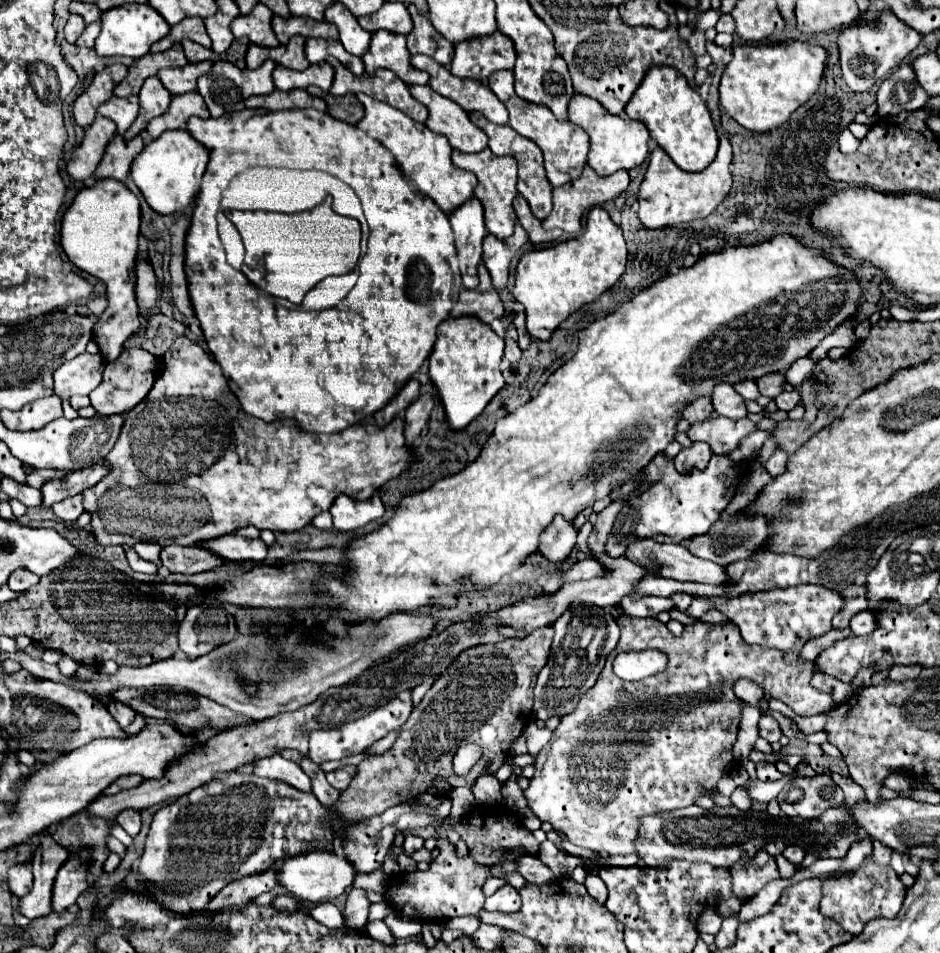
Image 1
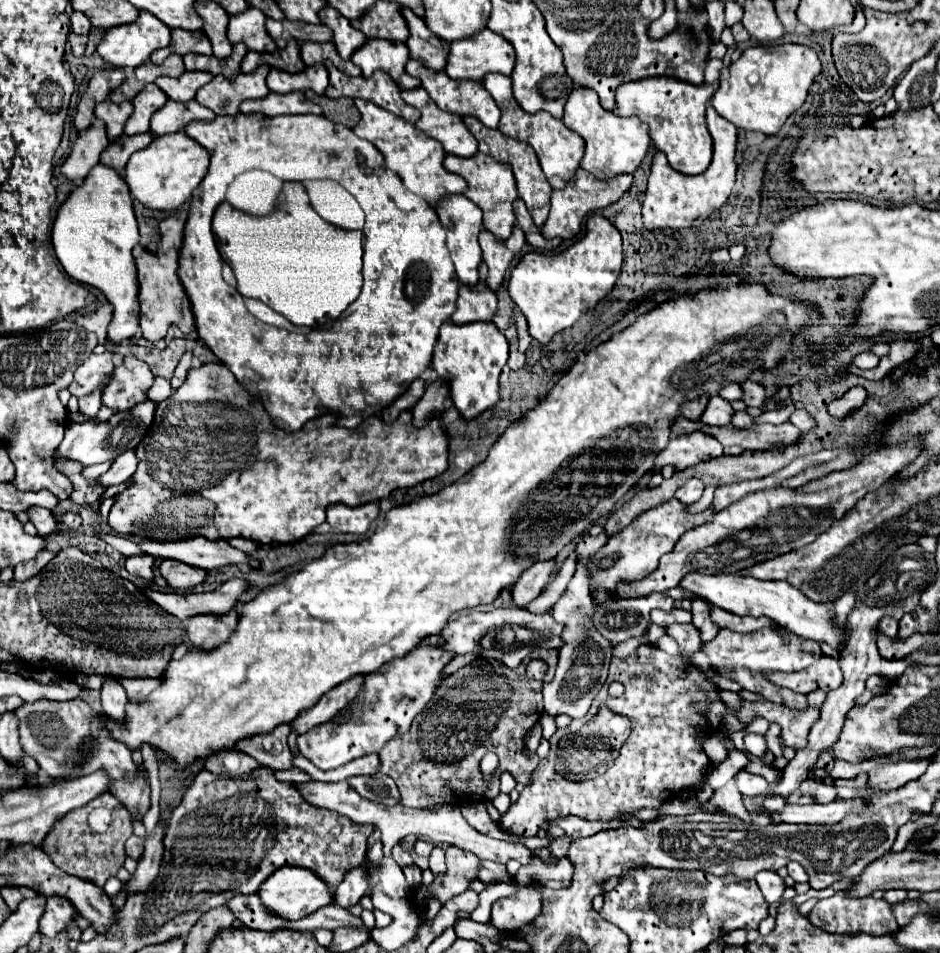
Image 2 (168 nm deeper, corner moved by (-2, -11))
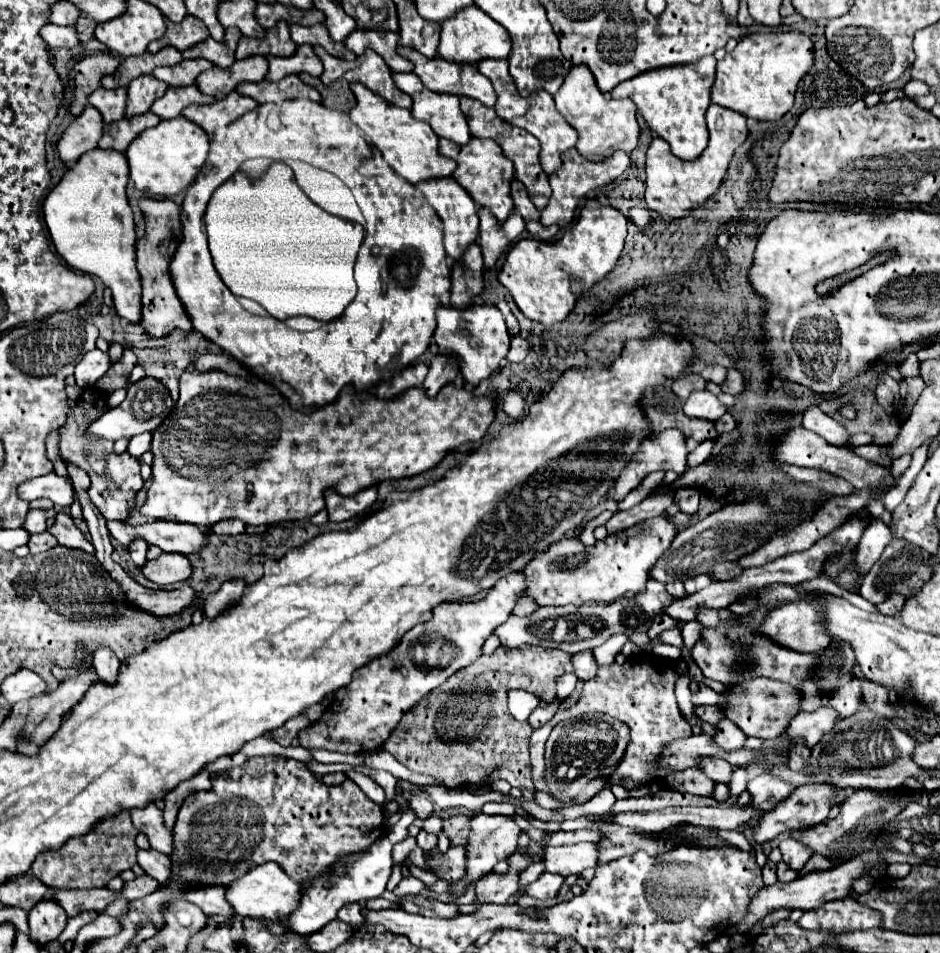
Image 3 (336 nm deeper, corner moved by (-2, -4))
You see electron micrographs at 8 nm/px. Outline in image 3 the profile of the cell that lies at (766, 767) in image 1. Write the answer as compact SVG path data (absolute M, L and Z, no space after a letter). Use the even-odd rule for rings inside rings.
M703 758L701 760L701 770L713 780L713 782L729 782L729 778L733 776L735 766L731 766L725 760L719 758Z

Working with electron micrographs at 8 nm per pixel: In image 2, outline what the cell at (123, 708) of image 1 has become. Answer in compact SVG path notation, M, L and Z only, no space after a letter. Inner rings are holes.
M105 675L105 681L101 685L101 701L103 701L103 711L107 713L109 719L113 719L115 723L125 721L127 693L115 675Z

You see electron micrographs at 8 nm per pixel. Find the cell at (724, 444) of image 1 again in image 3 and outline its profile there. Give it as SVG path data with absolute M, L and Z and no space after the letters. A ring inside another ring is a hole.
M665 430L649 440L645 440L635 452L631 464L621 472L615 488L607 494L607 498L623 500L633 488L641 484L641 480L655 470L673 470L683 474L687 470L687 444L685 436L679 430Z

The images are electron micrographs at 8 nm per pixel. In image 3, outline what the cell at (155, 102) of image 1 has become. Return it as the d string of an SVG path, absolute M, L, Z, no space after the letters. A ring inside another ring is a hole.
M139 76L135 78L127 92L129 92L129 100L127 100L127 110L125 110L125 118L133 118L139 116L143 112L149 112L151 104L163 96L167 90L167 84L163 84L161 80L155 80L155 76Z

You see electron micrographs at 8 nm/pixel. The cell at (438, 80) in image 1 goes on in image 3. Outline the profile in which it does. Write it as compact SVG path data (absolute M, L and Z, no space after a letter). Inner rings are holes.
M399 46L399 54L415 64L415 74L423 80L423 84L441 94L455 94L455 96L469 96L479 100L483 106L493 108L495 106L495 90L491 86L491 80L485 78L477 66L471 68L459 68L455 64L447 64L441 56L425 58L423 54Z

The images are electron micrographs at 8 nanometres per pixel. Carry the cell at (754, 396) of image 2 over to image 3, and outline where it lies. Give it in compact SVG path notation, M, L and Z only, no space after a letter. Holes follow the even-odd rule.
M731 368L731 370L729 370L729 374L727 374L727 380L725 380L725 384L723 384L721 388L723 388L723 392L725 392L725 394L737 396L737 394L741 394L741 392L745 390L745 386L747 386L747 382L745 382L743 374L741 374L739 370Z

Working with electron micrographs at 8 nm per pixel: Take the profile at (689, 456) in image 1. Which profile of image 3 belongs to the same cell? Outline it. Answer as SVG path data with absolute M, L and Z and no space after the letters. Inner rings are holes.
M681 488L681 490L677 490L675 492L675 502L679 504L679 508L683 510L683 512L687 512L687 514L695 514L697 512L697 508L699 508L699 498L701 498L701 494L699 494L699 488Z

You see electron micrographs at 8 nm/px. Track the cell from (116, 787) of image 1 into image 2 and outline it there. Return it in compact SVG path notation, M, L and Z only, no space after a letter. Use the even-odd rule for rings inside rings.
M103 793L81 809L69 811L63 819L59 819L59 823L55 823L55 827L43 839L41 849L61 871L103 887L105 881L123 865L125 841L131 835L133 827L129 811L111 793Z

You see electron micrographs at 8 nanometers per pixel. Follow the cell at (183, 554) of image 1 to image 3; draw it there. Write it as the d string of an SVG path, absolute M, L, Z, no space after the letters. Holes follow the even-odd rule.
M161 554L157 560L147 562L143 568L143 574L157 582L159 586L167 586L167 584L175 584L175 582L185 582L191 572L193 566L189 562L187 556L183 554Z

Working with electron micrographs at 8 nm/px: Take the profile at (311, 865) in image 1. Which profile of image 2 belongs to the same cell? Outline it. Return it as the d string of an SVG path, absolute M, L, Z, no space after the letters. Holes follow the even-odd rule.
M283 867L279 871L273 871L265 879L265 883L257 889L257 895L261 903L267 907L267 911L275 913L277 917L289 919L289 921L303 919L315 913L317 909L333 903L333 893L329 891L329 887L313 871L303 869L303 867Z

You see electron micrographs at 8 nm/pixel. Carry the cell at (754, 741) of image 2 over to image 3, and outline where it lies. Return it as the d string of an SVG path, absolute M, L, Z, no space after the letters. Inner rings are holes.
M723 720L717 724L717 736L713 738L713 742L721 748L721 750L735 750L741 748L747 740L747 734L741 728L735 728L735 724L731 724L731 720Z

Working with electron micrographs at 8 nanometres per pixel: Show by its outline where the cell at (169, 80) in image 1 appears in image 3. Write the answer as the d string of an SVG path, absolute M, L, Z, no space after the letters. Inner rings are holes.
M183 60L177 66L169 66L169 68L155 68L153 76L167 82L173 88L181 88L181 86L191 86L195 84L195 78L205 72L211 70L213 64L209 60Z

